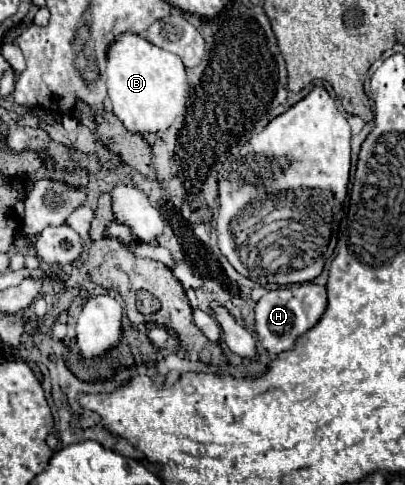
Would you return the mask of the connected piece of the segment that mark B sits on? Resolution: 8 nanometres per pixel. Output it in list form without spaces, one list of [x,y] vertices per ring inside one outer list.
[[[131,31],[117,35],[115,41],[109,45],[107,91],[109,91],[109,101],[111,101],[113,113],[123,121],[123,125],[131,133],[139,133],[139,135],[159,133],[159,131],[169,129],[179,117],[185,115],[185,107],[187,107],[187,99],[189,99],[189,83],[187,83],[187,75],[185,75],[185,67],[183,67],[181,59],[177,55],[153,45],[143,35],[137,35]]]

